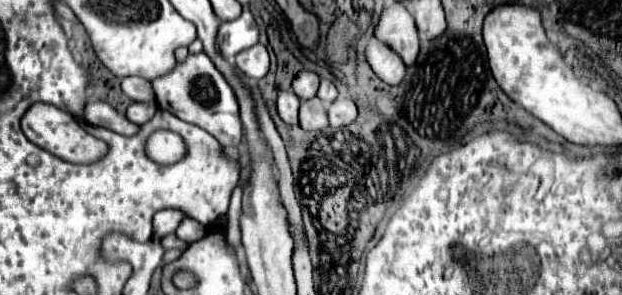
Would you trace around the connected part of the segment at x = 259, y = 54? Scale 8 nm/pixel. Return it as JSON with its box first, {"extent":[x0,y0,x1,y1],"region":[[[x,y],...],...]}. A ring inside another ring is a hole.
{"extent":[236,43,270,81],"region":[[[258,43],[252,49],[246,49],[246,51],[238,53],[236,55],[236,67],[244,75],[248,75],[252,81],[262,79],[268,73],[268,67],[270,67],[268,49],[262,43]]]}

